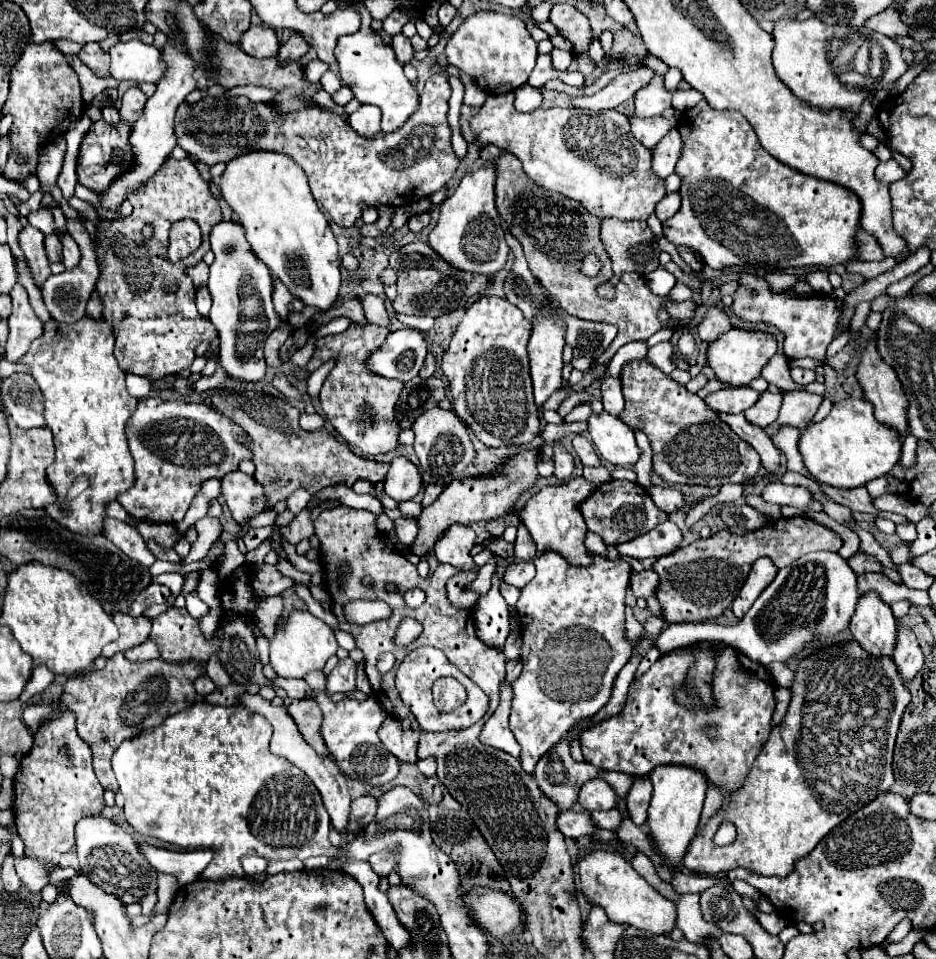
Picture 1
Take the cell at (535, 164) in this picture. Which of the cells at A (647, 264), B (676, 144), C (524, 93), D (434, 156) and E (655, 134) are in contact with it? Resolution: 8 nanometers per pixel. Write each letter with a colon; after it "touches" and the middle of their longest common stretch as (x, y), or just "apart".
A: touches (623, 219)
B: touches (652, 167)
C: touches (521, 111)
D: apart
E: touches (636, 138)

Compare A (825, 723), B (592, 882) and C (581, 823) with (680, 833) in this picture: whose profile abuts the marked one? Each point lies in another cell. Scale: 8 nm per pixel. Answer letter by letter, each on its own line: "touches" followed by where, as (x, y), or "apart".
A: touches (687, 848)
B: apart
C: apart

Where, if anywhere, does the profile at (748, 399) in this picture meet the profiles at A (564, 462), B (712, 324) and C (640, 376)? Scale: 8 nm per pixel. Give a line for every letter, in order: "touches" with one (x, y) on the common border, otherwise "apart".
A: apart
B: apart
C: touches (710, 407)

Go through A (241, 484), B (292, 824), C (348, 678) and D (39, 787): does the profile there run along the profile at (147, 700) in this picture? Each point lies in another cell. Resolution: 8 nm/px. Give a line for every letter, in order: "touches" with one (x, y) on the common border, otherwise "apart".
A: apart
B: touches (135, 736)
C: apart
D: touches (82, 740)

